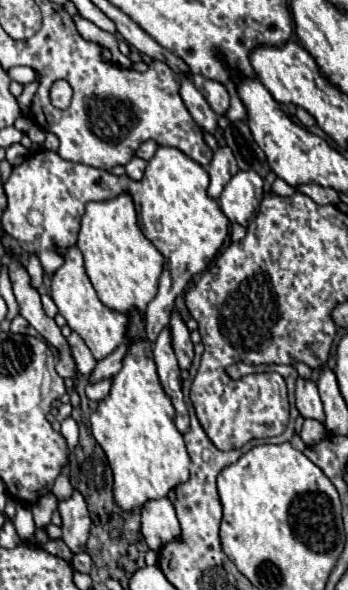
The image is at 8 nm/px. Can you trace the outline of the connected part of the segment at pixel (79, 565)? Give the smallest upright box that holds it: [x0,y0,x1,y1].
[73,552,91,574]

